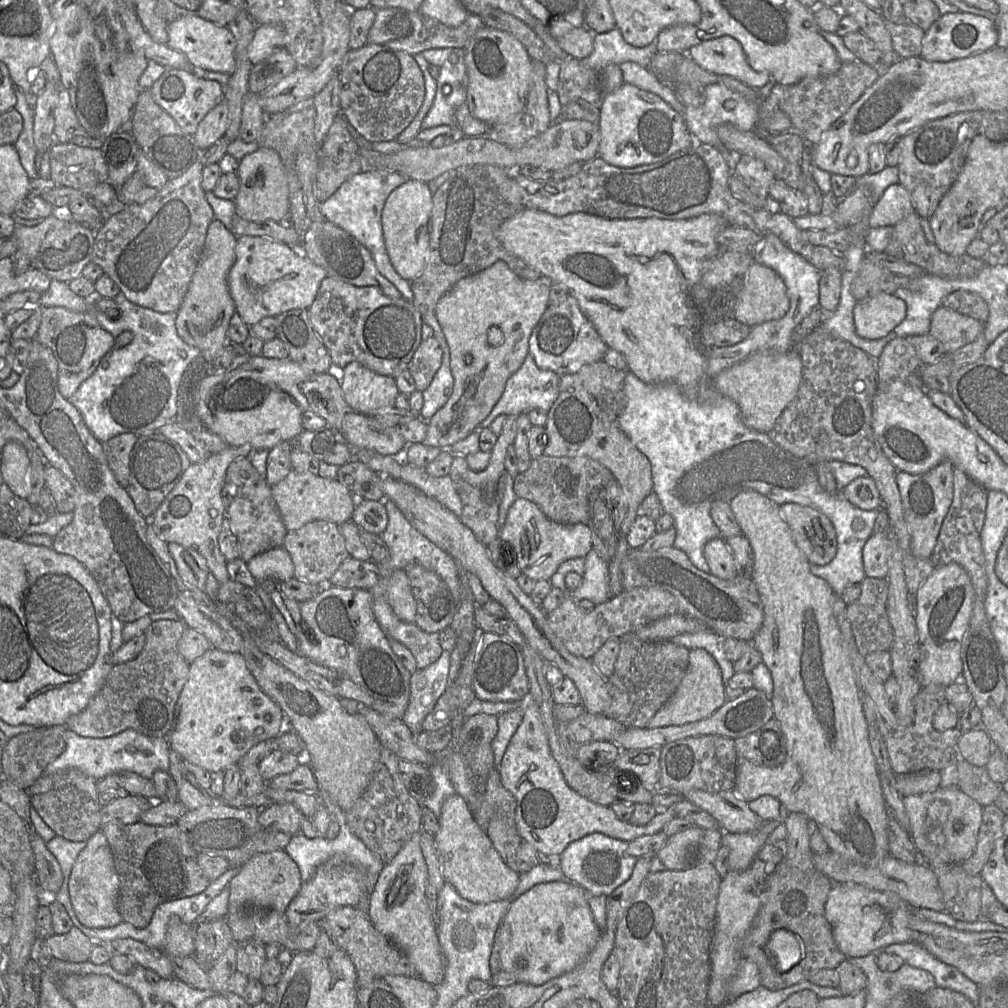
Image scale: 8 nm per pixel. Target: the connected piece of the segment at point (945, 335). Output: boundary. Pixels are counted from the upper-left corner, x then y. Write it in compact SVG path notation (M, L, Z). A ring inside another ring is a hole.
M940 306L931 316L928 333L950 353L973 342L983 329L980 321Z

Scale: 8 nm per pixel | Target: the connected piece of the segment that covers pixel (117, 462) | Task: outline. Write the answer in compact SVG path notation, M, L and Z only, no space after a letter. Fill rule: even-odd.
M123 433L102 443L108 465L117 482L124 488L129 485L130 454L137 438L134 433Z

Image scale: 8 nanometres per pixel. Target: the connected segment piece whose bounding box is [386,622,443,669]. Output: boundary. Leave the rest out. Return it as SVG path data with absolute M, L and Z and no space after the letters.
M401 622L386 633L389 639L399 641L411 651L418 669L424 669L436 662L443 652L439 642L440 632L423 631L414 623Z

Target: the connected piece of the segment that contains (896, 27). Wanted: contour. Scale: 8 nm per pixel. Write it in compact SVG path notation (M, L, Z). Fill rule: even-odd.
M905 19L899 23L886 21L893 51L899 59L920 56L925 31Z

